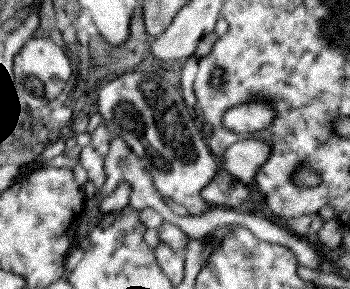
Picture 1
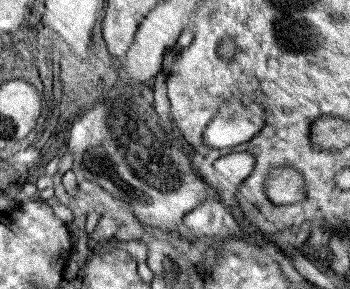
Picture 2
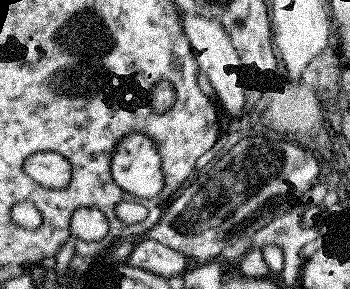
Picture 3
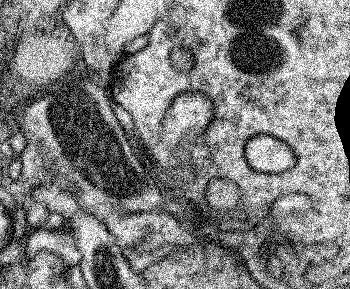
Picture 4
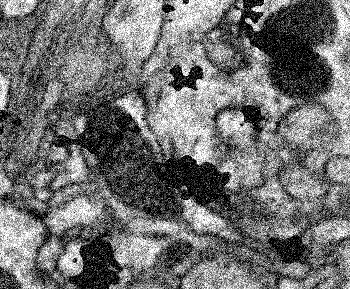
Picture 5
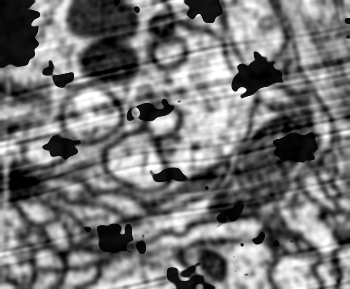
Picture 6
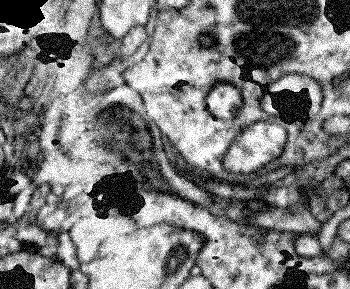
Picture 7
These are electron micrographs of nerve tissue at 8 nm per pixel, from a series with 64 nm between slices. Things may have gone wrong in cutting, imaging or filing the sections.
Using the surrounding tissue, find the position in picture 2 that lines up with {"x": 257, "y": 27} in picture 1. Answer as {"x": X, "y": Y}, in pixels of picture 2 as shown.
{"x": 221, "y": 35}

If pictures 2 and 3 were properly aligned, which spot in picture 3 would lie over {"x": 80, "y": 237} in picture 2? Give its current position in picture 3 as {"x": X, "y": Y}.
{"x": 291, "y": 275}

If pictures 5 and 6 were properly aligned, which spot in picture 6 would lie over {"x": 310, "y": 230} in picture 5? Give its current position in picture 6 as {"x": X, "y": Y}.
{"x": 68, "y": 217}

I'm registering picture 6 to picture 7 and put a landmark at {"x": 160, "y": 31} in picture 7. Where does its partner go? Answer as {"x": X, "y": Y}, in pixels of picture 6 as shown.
{"x": 213, "y": 43}

